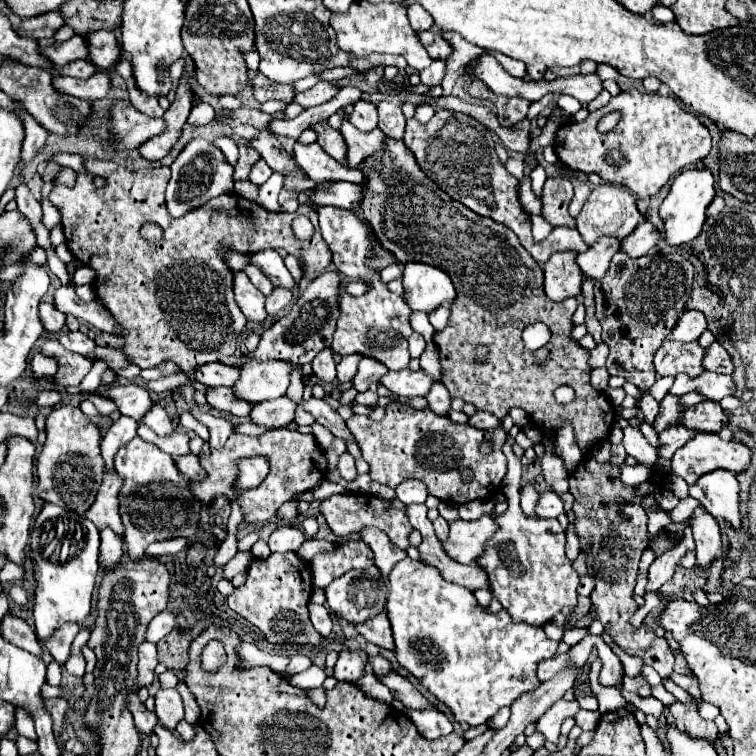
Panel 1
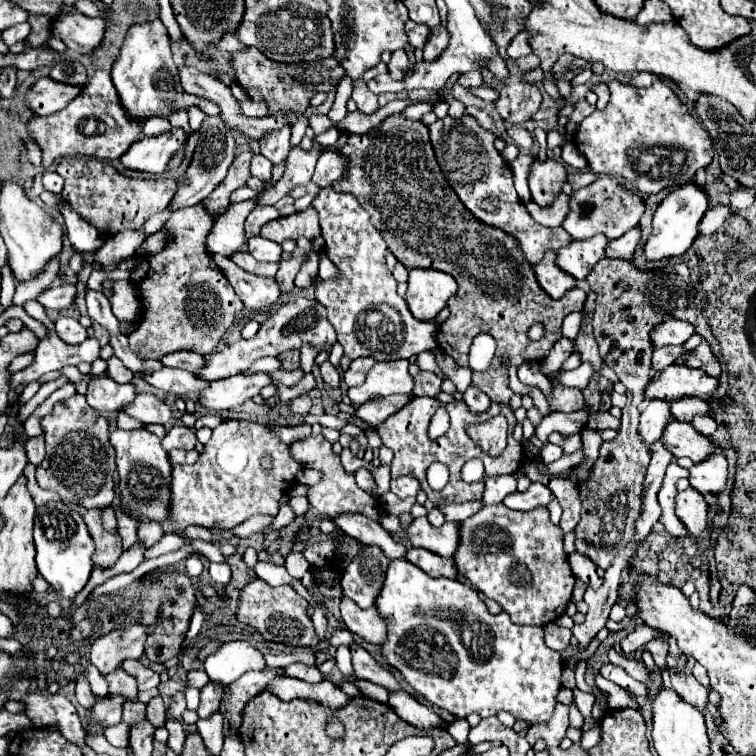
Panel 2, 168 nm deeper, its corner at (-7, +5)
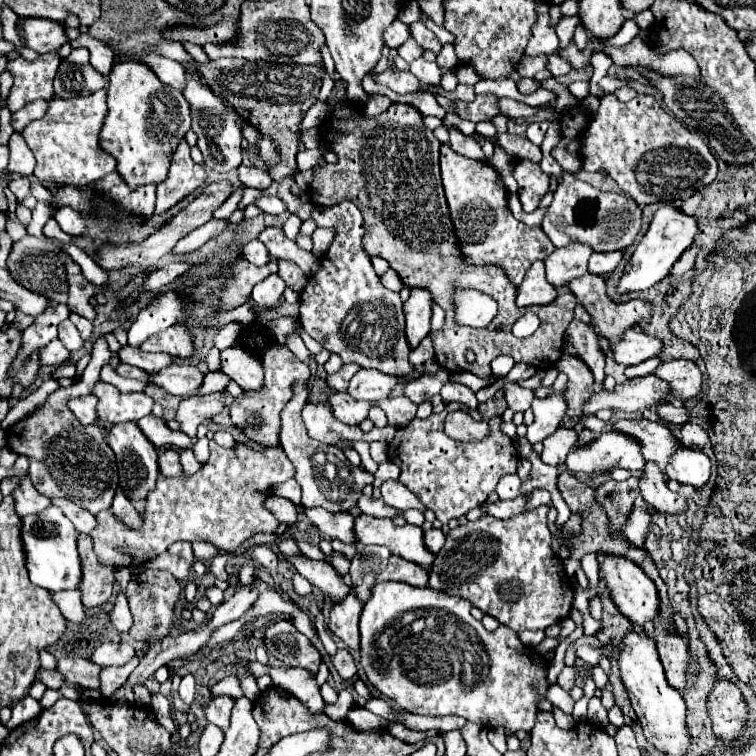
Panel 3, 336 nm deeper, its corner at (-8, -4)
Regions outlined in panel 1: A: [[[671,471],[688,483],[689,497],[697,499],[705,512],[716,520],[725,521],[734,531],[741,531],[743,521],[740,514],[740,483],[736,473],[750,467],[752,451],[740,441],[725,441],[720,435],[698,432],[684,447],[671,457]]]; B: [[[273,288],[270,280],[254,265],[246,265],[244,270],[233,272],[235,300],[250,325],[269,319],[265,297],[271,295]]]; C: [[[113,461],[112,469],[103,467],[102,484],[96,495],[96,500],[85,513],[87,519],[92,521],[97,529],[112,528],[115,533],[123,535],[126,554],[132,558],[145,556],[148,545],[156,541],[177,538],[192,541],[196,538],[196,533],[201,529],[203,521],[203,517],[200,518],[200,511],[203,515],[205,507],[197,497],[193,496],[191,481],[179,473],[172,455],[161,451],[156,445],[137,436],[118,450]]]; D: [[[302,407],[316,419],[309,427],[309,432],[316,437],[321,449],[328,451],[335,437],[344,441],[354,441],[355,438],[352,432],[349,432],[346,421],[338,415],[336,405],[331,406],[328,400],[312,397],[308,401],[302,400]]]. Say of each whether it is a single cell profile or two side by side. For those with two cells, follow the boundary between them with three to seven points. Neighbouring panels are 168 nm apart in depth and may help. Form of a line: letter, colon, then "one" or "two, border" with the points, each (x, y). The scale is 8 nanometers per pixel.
A: two, border (735, 474), (726, 468), (716, 468), (704, 473), (690, 486)
B: two, border (244, 270), (243, 272), (249, 280), (265, 296)
C: two, border (113, 468), (123, 480), (119, 488), (118, 509), (124, 528), (123, 534)
D: two, border (316, 422), (319, 422), (326, 428), (334, 438)

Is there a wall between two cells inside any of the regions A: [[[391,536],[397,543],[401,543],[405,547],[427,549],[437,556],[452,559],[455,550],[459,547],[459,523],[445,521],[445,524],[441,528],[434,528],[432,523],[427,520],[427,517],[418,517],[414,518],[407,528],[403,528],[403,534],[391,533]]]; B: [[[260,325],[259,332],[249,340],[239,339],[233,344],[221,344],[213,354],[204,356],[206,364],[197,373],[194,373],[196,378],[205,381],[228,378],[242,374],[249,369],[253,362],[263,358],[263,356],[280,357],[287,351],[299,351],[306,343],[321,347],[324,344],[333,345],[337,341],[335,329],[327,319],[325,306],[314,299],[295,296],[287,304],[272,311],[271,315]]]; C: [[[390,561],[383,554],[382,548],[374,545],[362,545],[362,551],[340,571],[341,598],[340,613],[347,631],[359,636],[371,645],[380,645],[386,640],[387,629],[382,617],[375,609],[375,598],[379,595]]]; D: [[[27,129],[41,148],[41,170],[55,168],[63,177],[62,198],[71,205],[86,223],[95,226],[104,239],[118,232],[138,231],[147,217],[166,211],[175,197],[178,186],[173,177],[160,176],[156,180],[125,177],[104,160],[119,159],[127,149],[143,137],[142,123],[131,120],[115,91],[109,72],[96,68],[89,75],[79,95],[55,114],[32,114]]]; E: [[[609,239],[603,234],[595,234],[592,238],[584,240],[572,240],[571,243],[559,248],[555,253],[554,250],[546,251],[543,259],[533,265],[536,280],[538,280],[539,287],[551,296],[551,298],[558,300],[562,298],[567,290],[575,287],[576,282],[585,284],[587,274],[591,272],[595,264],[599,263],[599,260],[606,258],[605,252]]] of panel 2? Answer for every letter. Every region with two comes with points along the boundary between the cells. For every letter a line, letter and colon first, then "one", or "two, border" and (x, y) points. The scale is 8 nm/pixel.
A: one
B: one
C: two, border (344, 597), (352, 599), (361, 607), (373, 607)
D: two, border (103, 161), (92, 156), (75, 155), (65, 157), (55, 167)
E: two, border (556, 253), (554, 262), (576, 281)

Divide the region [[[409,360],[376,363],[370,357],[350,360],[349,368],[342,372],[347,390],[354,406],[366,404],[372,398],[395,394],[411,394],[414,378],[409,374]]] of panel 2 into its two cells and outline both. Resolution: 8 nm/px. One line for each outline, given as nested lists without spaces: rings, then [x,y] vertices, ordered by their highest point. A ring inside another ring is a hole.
[[[362,357],[355,360],[350,360],[349,368],[342,372],[343,380],[346,386],[355,387],[363,384],[367,377],[367,372],[372,365],[376,364],[376,360],[370,357]]]
[[[395,360],[390,363],[372,365],[363,384],[349,387],[347,396],[354,406],[366,404],[372,398],[395,394],[411,394],[414,378],[409,374],[409,360]]]

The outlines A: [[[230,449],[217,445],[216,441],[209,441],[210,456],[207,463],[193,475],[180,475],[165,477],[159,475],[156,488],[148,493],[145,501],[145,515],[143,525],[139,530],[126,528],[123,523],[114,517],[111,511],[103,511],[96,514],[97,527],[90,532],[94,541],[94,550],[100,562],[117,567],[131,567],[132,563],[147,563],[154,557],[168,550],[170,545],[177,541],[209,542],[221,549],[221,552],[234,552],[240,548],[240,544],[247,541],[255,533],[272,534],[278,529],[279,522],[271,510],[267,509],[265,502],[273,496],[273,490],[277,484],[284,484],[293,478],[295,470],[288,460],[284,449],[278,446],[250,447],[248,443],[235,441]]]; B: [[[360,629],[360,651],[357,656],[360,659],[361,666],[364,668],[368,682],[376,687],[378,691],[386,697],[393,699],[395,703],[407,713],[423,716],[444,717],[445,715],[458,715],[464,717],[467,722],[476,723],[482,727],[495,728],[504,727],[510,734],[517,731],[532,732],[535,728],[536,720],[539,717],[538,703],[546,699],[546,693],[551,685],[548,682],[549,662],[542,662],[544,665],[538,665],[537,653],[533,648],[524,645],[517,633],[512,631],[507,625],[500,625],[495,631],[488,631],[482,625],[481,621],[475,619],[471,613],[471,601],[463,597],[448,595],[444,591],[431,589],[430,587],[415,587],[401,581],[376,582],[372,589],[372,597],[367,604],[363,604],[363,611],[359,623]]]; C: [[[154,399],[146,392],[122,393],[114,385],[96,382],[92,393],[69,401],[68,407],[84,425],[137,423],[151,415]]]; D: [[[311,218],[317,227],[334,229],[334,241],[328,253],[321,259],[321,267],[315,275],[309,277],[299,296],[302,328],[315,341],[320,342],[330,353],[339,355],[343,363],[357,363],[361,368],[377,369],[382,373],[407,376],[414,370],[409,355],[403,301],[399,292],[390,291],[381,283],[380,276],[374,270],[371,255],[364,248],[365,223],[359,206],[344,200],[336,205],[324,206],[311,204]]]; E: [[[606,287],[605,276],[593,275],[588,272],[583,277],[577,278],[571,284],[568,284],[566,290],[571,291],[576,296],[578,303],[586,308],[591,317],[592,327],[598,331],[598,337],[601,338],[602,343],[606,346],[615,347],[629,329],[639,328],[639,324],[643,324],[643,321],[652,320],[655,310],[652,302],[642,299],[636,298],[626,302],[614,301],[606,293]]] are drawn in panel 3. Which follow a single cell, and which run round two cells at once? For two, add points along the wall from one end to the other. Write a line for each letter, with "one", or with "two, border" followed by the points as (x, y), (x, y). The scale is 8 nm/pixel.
A: one
B: one
C: two, border (90, 394), (93, 394), (98, 399), (96, 413), (100, 422)
D: one
E: one

